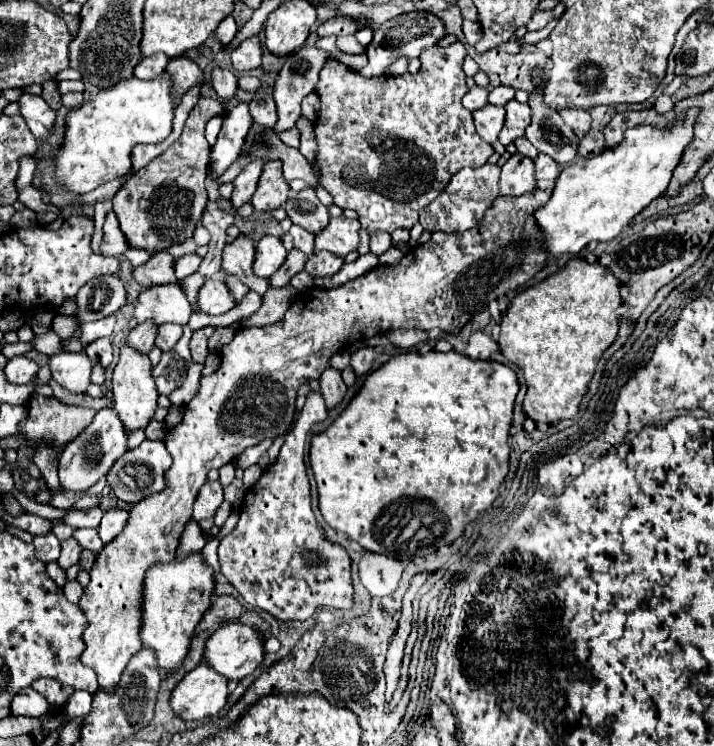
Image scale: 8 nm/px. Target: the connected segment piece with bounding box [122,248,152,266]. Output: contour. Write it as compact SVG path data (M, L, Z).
M128 248L124 254L122 254L126 260L130 260L134 266L136 264L144 264L152 254L146 254L144 250L134 250L134 248Z

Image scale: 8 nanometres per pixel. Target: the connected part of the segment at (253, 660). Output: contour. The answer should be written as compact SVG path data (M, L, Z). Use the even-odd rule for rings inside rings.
M246 624L220 626L204 646L204 662L226 680L242 680L252 674L264 658L262 636Z

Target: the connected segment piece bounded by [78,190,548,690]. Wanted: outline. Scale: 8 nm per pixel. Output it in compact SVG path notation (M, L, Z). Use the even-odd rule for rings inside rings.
M534 190L524 196L498 196L476 228L470 228L462 234L434 232L426 244L408 250L408 254L396 266L376 266L368 274L350 280L340 288L326 290L314 286L302 290L296 294L294 302L280 322L264 328L242 328L236 332L230 344L222 346L220 368L206 378L202 376L198 394L184 406L182 422L176 428L170 428L166 434L164 442L172 454L172 466L164 476L166 488L158 494L146 496L142 502L132 506L124 530L98 554L90 570L90 584L84 588L84 596L78 602L88 618L88 628L82 634L86 648L80 660L96 670L100 688L114 690L126 662L142 648L142 588L146 570L154 562L168 562L176 556L180 536L186 522L192 518L192 504L198 490L206 482L208 470L222 468L240 456L248 446L284 432L292 420L290 416L294 414L298 386L302 386L308 378L320 378L322 370L330 368L330 356L340 352L342 346L356 342L358 336L370 338L394 328L418 328L428 332L440 330L458 334L474 314L486 310L490 300L496 300L534 278L548 260L544 236L534 220L534 210L540 208L546 200L548 194L542 190Z

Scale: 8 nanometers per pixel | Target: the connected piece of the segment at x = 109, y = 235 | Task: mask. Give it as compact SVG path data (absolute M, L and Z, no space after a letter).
M110 210L104 220L104 240L100 244L100 250L104 256L120 256L122 250L126 250L126 240L122 238L122 230L118 230L116 214Z

